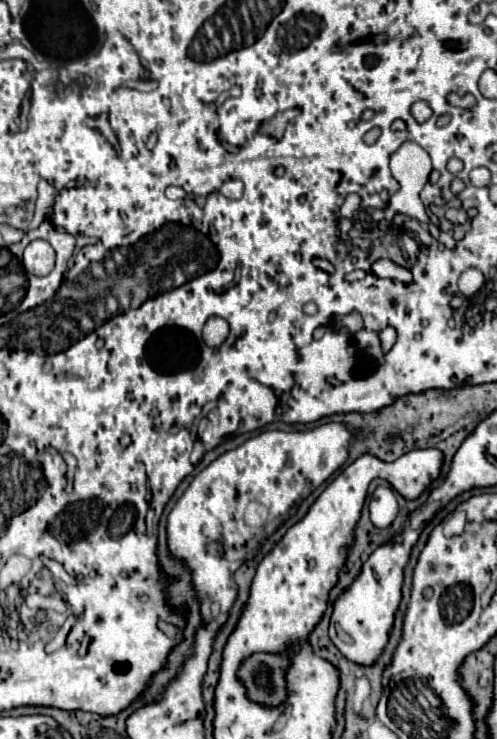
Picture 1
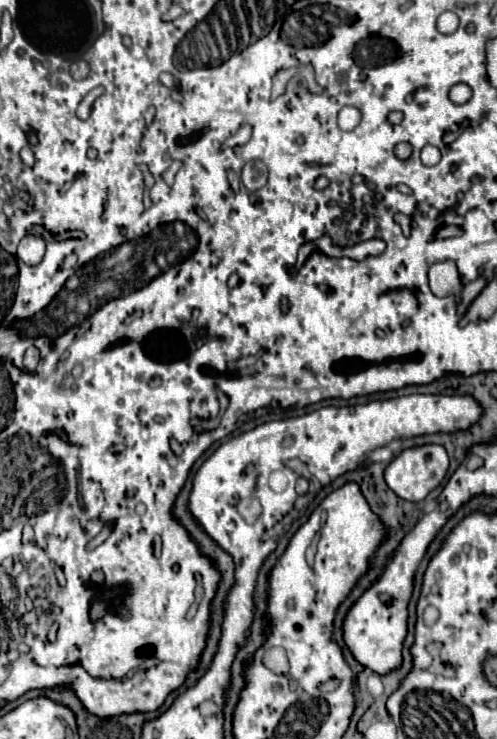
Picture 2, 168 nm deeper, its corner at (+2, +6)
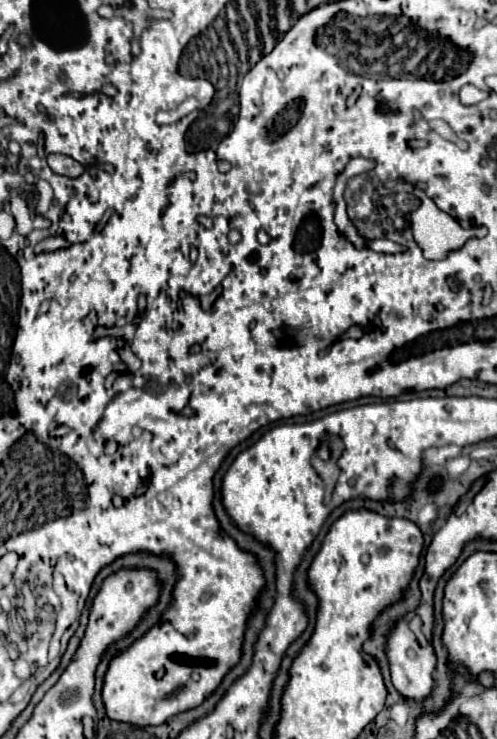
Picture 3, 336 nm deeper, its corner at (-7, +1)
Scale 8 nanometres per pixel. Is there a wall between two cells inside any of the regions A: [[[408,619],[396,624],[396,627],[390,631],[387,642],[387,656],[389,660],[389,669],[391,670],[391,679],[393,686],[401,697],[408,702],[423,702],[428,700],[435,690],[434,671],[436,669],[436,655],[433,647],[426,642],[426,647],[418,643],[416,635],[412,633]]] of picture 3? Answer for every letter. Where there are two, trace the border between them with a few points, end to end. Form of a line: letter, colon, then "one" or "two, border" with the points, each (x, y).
A: one

